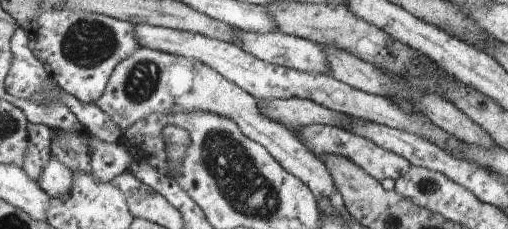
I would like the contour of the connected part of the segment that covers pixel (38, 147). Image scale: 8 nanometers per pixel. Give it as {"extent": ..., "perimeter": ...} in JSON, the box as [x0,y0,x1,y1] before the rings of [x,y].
{"extent":[23,123,52,182],"perimeter":[[[27,123],[27,152],[23,160],[23,170],[31,180],[39,182],[41,170],[49,164],[51,157],[52,132],[47,125],[43,123]]]}

